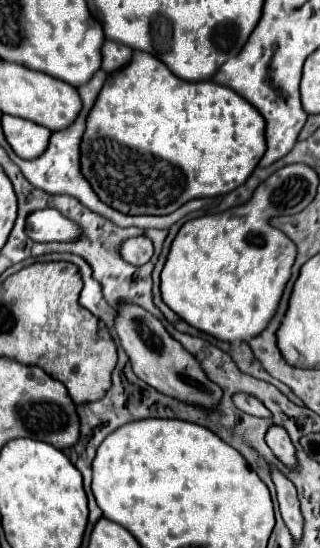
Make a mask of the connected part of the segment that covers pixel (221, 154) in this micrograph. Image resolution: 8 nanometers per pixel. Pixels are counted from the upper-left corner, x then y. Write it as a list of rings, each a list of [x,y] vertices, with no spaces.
[[[136,50],[128,66],[124,66],[122,70],[112,72],[108,76],[108,80],[106,80],[106,84],[104,84],[104,88],[102,88],[102,92],[100,92],[100,96],[98,96],[94,108],[92,108],[92,112],[88,114],[86,132],[84,132],[84,138],[82,138],[82,158],[80,158],[82,174],[92,184],[92,188],[100,196],[100,200],[106,202],[108,206],[120,210],[122,214],[154,214],[154,216],[164,216],[164,214],[170,214],[170,212],[178,210],[188,200],[224,196],[224,194],[236,190],[240,184],[244,184],[244,180],[248,180],[248,176],[254,172],[254,168],[258,166],[258,162],[262,160],[262,156],[266,152],[264,128],[266,128],[266,120],[260,116],[260,112],[256,112],[232,88],[226,88],[226,86],[216,84],[212,80],[206,80],[206,82],[186,82],[186,80],[180,80],[178,76],[174,76],[168,70],[166,64],[162,64],[154,56],[148,56],[148,52]]]

